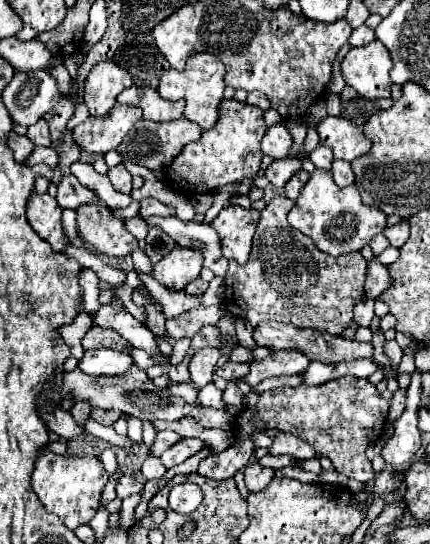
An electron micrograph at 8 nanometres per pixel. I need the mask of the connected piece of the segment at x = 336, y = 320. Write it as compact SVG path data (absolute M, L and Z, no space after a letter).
M274 197L262 209L248 263L238 265L230 261L230 269L224 277L224 307L228 313L230 303L238 307L240 317L244 317L252 327L258 327L260 321L280 321L300 329L342 335L342 331L352 323L352 309L364 297L364 275L368 263L360 251L340 257L322 255L306 235L294 231L286 221L292 207L294 201Z

